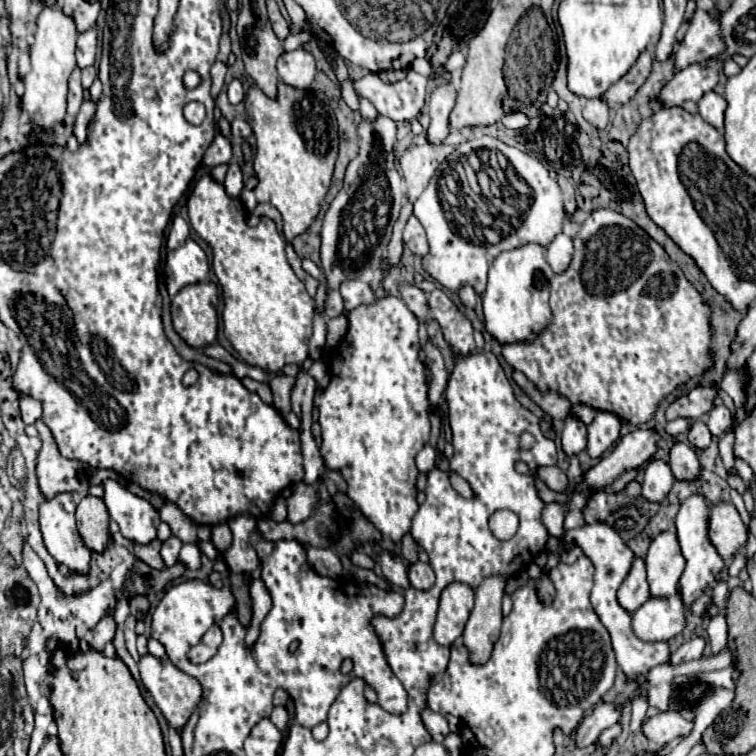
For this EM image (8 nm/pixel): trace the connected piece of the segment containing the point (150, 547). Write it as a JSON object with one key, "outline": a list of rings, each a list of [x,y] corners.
{"outline":[[[153,540],[153,542],[145,544],[145,546],[135,544],[135,550],[133,550],[133,552],[135,552],[135,556],[137,556],[139,560],[143,560],[145,564],[149,564],[151,568],[163,570],[163,568],[165,568],[165,562],[163,562],[159,550],[161,550],[161,540]]]}

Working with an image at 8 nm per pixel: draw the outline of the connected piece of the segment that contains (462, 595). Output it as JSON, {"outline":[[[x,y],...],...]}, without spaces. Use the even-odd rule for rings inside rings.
{"outline":[[[451,582],[445,586],[439,598],[439,612],[435,622],[435,640],[443,646],[453,646],[465,628],[469,612],[473,608],[475,592],[463,582]]]}

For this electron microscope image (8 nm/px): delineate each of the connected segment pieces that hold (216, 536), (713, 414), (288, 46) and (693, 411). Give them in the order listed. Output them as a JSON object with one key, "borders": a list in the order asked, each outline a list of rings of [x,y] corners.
{"borders":[[[[225,522],[213,526],[213,538],[211,538],[211,542],[213,542],[213,546],[215,546],[219,552],[225,552],[225,550],[231,546],[233,534],[231,534],[231,530],[229,530],[229,526],[227,526]]],[[[715,406],[709,412],[707,426],[709,426],[713,436],[723,436],[733,426],[733,416],[731,416],[731,412],[725,406]]],[[[300,32],[299,34],[293,35],[290,34],[283,41],[284,51],[293,51],[297,48],[301,48],[304,44],[310,43],[311,37],[308,32]]],[[[697,386],[693,390],[689,390],[685,396],[679,396],[675,402],[671,402],[665,416],[667,416],[667,420],[673,420],[677,416],[687,416],[687,418],[697,420],[701,414],[707,414],[713,408],[715,396],[717,396],[715,388]]]]}

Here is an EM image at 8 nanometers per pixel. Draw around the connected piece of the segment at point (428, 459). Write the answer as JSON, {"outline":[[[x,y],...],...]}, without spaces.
{"outline":[[[427,444],[419,454],[417,454],[417,468],[421,472],[431,472],[435,468],[435,450],[431,444]]]}

